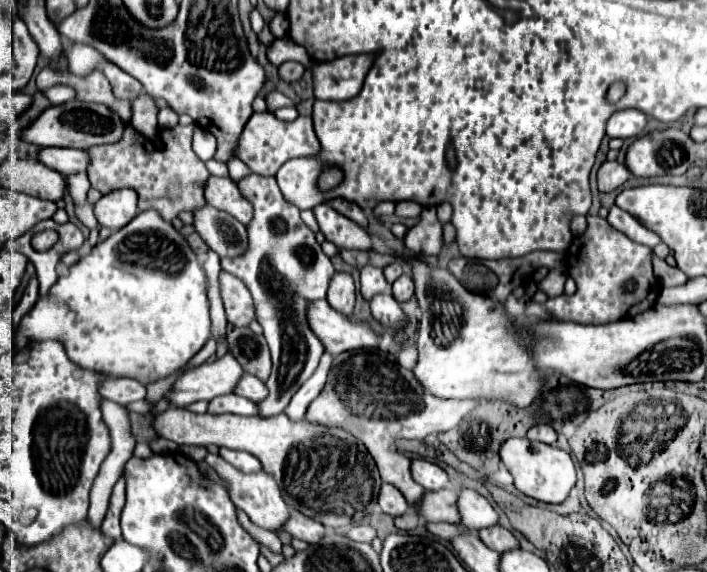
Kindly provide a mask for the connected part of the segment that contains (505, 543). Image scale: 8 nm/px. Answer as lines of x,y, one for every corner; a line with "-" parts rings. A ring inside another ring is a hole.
498,524
488,526
488,528
482,528
478,534
480,534
480,540
488,548
492,548
492,550
496,550
500,554
506,552
506,550
518,548
518,540
512,536
512,532
506,530
506,528
502,528
502,526
498,526

